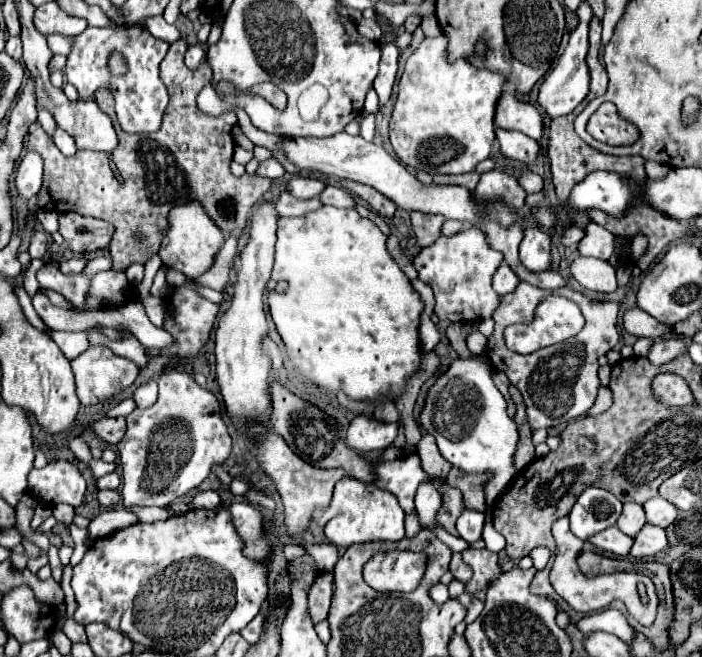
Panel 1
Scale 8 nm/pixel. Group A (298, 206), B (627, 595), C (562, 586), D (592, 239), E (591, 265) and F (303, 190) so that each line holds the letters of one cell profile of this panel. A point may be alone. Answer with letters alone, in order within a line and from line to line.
A
B C
D
E
F

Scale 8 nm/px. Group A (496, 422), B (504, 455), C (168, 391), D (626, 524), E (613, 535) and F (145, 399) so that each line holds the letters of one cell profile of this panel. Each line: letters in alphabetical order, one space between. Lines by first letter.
A B
C
D
E
F

